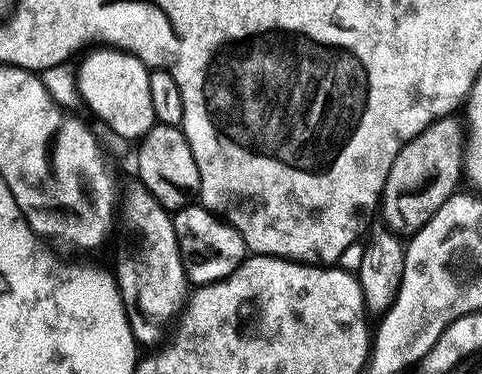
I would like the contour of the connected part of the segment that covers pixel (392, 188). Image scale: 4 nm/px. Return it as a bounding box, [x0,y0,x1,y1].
[379,117,464,237]

